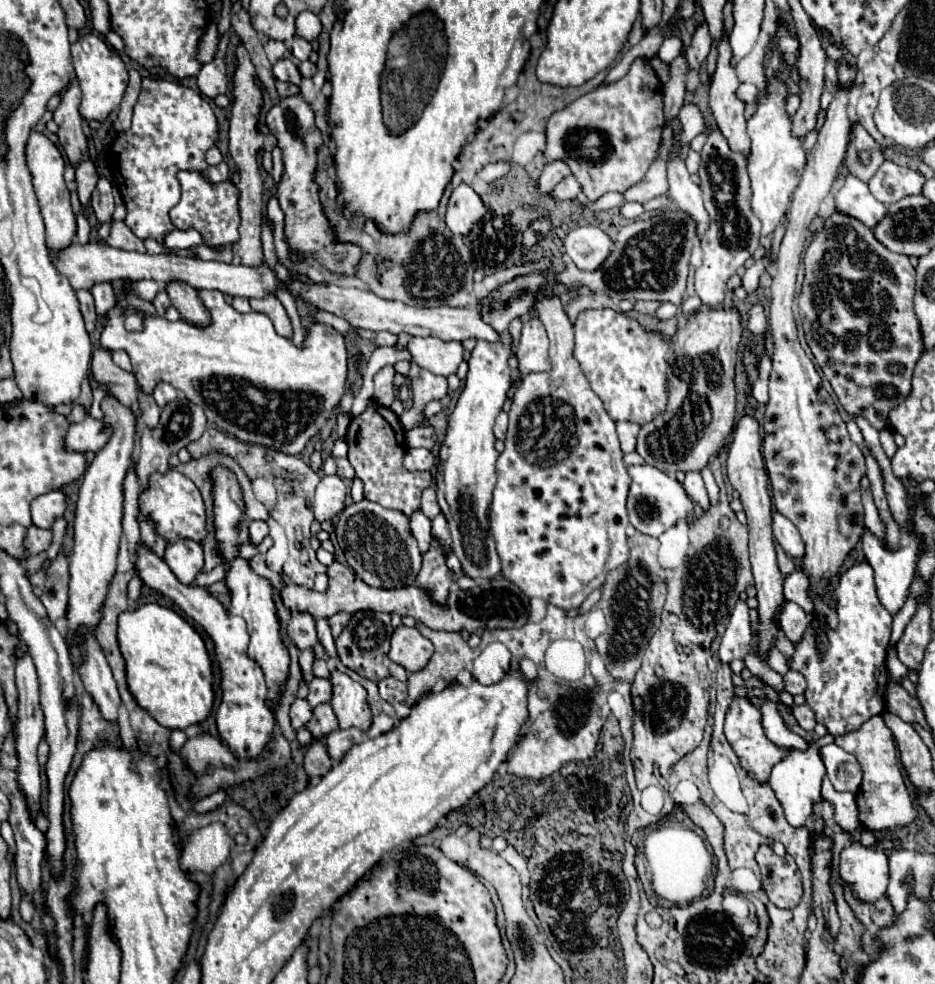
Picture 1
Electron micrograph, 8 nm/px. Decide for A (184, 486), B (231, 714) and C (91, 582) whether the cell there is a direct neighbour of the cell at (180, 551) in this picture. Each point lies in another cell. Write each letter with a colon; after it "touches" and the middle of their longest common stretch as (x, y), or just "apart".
A: touches (185, 537)
B: touches (174, 574)
C: apart

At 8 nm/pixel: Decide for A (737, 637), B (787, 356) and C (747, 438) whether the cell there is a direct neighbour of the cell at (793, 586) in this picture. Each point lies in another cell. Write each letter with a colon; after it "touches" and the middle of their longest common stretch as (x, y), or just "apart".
A: apart
B: touches (809, 582)
C: touches (782, 590)

